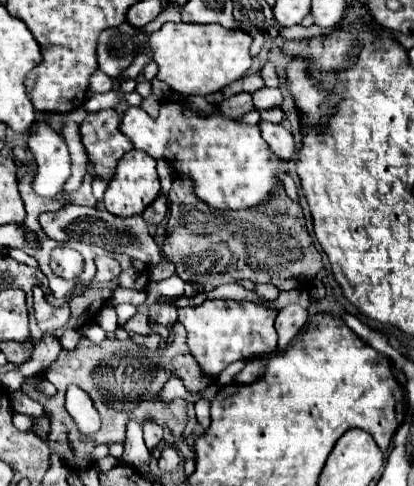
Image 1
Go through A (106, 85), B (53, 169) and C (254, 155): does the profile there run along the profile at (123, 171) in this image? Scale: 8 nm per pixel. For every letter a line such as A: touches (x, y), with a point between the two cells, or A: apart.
A: apart
B: apart
C: touches (145, 152)

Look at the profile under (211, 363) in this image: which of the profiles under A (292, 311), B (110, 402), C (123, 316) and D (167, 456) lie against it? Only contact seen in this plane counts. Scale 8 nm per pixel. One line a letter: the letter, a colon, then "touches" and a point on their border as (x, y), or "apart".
A: touches (276, 330)
B: touches (191, 354)
C: apart
D: apart

